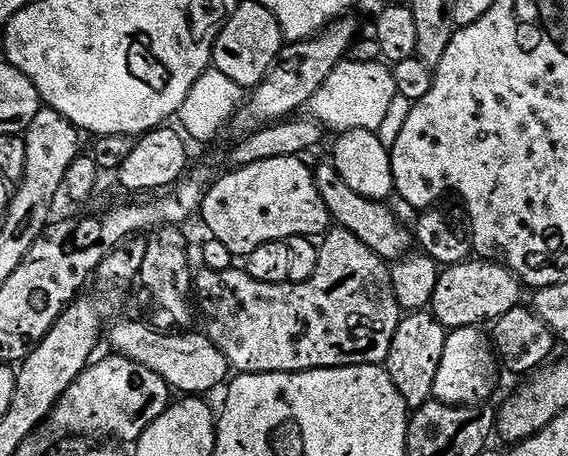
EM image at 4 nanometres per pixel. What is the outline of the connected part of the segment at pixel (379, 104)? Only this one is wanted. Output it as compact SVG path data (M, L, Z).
M346 59L334 66L326 82L316 91L308 109L314 112L315 122L328 121L330 125L339 126L343 131L351 129L378 131L385 123L394 101L398 100L394 70L389 64L381 60Z

